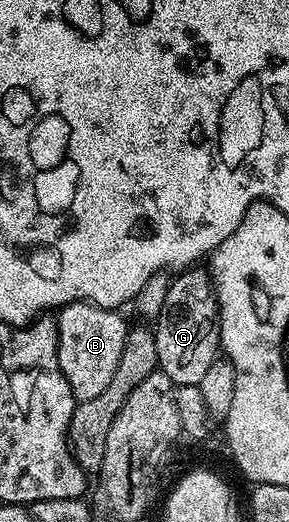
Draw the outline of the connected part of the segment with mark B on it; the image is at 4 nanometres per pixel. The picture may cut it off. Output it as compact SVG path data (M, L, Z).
M88 302L65 304L59 309L58 362L77 401L102 394L102 390L106 390L106 382L114 378L114 370L118 370L118 358L122 358L130 327L129 321L124 321L120 314L116 310L94 310Z

